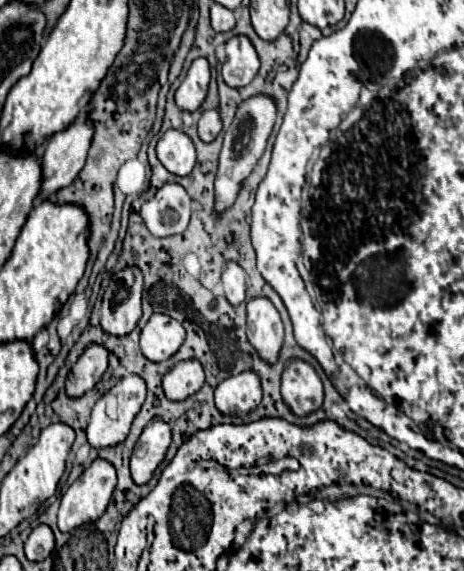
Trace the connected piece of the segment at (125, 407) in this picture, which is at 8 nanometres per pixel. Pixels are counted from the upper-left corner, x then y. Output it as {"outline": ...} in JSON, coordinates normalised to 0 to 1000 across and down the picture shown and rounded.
{"outline":[[[274,655],[261,662],[235,687],[226,687],[200,711],[192,746],[188,746],[188,771],[196,774],[200,785],[231,785],[265,774],[278,760],[282,739],[304,718],[304,708],[313,701],[313,669],[295,655]]]}

